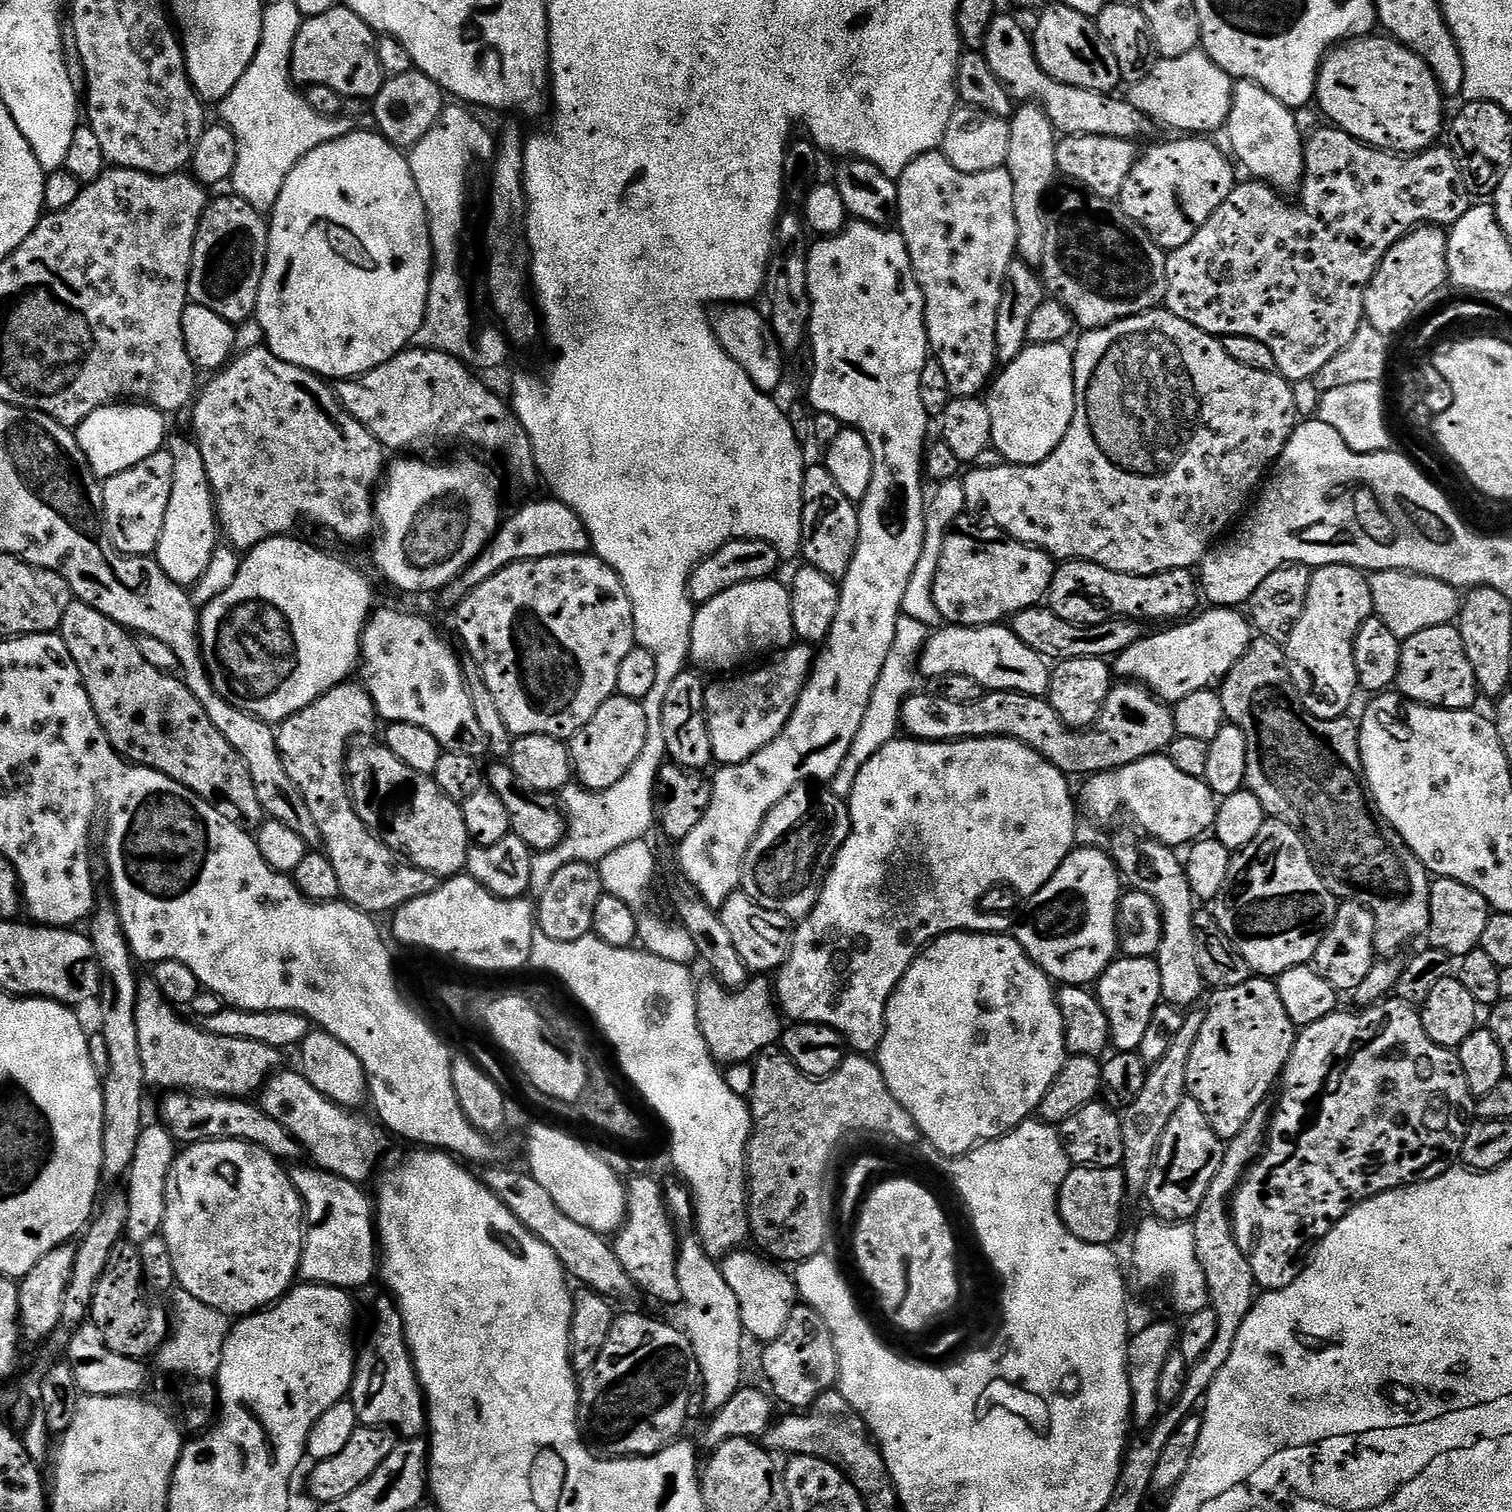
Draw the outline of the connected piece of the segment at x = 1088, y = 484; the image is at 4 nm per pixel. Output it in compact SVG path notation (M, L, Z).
M1167 310L1143 312L1114 322L1105 328L1085 331L1083 335L1084 337L1074 344L1072 358L1076 409L1072 425L1066 430L1060 445L1040 464L1002 462L993 468L969 467L962 476L966 509L980 518L989 516L992 519L989 521L995 527L1010 534L1014 540L1049 552L1060 562L1089 560L1098 566L1106 566L1106 570L1135 576L1149 576L1179 568L1195 569L1208 553L1208 549L1225 535L1224 528L1230 527L1232 519L1249 507L1266 473L1275 465L1290 434L1296 429L1298 417L1294 406L1292 384L1276 372L1250 370L1250 366L1242 366L1242 362L1234 362L1234 358L1226 354L1223 343L1217 337L1198 330L1198 326L1190 326L1190 322L1182 322L1182 318Z

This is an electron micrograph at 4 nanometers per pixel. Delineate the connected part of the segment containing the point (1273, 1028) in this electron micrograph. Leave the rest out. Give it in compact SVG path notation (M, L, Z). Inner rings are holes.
M1253 978L1242 982L1242 986L1217 988L1211 996L1204 1012L1202 1030L1198 1030L1198 1042L1194 1042L1194 1050L1190 1050L1190 1062L1186 1062L1186 1086L1187 1095L1192 1096L1198 1106L1202 1106L1202 1114L1206 1114L1214 1134L1227 1142L1234 1138L1234 1134L1238 1134L1238 1130L1242 1130L1257 1106L1269 1099L1268 1091L1277 1087L1296 1045L1298 1029L1294 1022L1290 1022L1286 1006L1282 1006L1275 979Z

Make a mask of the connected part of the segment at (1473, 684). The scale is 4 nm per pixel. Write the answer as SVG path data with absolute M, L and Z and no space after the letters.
M1455 623L1430 626L1430 630L1418 630L1409 640L1403 641L1402 662L1395 687L1406 700L1415 704L1428 704L1431 708L1449 708L1455 712L1475 709L1476 699L1482 693L1478 678L1474 678L1474 666L1466 658L1466 646L1462 646L1462 634Z

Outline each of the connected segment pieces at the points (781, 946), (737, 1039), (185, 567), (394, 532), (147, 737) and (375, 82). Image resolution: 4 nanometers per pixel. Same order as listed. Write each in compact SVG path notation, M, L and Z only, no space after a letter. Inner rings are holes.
M742 890L732 892L718 911L722 926L726 926L726 931L734 941L738 954L742 954L742 962L747 966L749 973L775 973L786 963L792 949L793 921L774 910L766 910L766 906L758 906L758 902L754 902Z
M715 977L706 978L697 985L695 1013L698 1014L699 1029L707 1042L708 1052L717 1063L724 1066L747 1063L779 1043L784 1024L771 983L767 983L765 977L753 977L741 989L735 990L727 989Z
M172 434L166 441L166 450L170 458L174 458L174 490L170 490L166 526L162 526L162 538L156 547L154 559L174 583L191 586L199 582L202 574L208 572L212 556L216 553L218 517L212 487L206 474L206 462L202 462L202 454L195 439L185 436Z
M396 458L387 465L386 475L374 496L374 520L378 525L376 564L396 588L436 594L465 572L500 529L500 492L491 474L476 460L431 464L424 459L428 458Z
M73 599L72 604L66 606L58 634L64 639L66 650L70 650L70 658L74 658L78 666L84 689L94 706L94 714L119 756L123 756L129 764L166 774L174 782L186 786L186 790L198 794L198 798L210 802L210 806L214 806L222 818L230 818L230 822L239 828L259 829L266 817L262 802L258 802L258 793L254 791L254 782L250 782L246 762L238 750L234 750L234 746L230 746L230 742L218 734L218 726L206 718L202 702L194 698L183 679L150 666L150 662L146 662L138 651L133 633L106 618L106 614L94 610L91 604L83 604L80 600Z
M337 6L326 10L326 14L309 16L294 38L292 51L292 78L297 85L330 86L338 94L368 96L374 98L384 85L385 74L378 62L376 49L377 33L354 10Z

